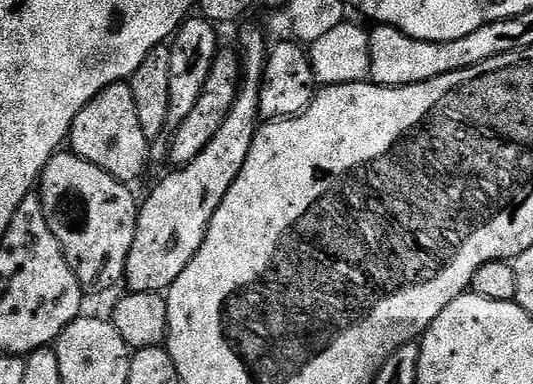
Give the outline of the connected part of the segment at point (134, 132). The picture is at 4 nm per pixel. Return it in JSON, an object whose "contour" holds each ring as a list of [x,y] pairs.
{"contour":[[[128,82],[104,87],[94,99],[83,105],[83,109],[79,109],[79,117],[75,117],[69,130],[67,147],[83,161],[91,161],[91,165],[103,169],[103,173],[111,173],[111,177],[120,183],[136,184],[136,179],[145,171],[145,162],[150,162],[151,141],[143,137],[135,113],[135,97]]]}

